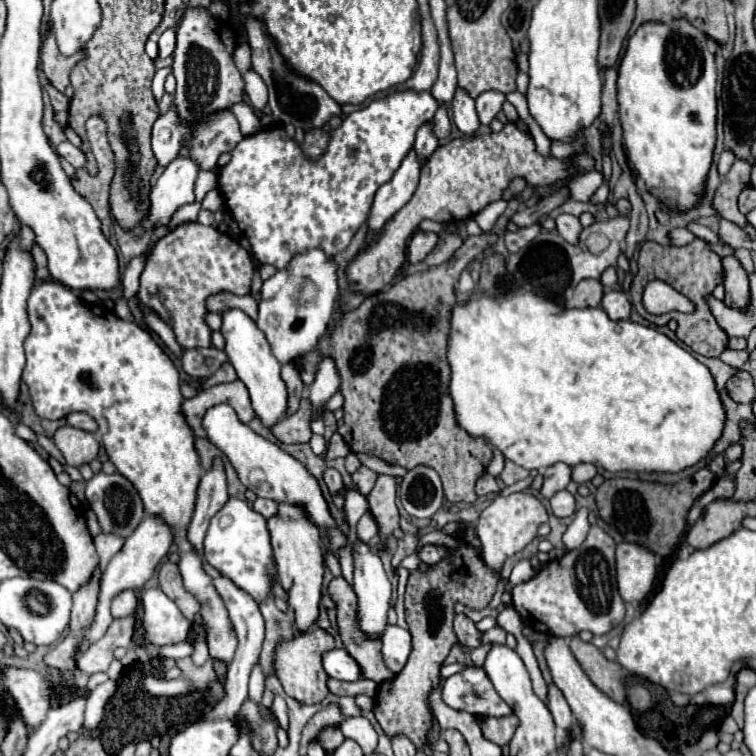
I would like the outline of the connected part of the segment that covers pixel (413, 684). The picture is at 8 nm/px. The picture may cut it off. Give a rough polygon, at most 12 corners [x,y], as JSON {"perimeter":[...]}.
{"perimeter":[[460,540],[412,570],[412,652],[378,684],[374,716],[418,748],[432,726],[428,694],[458,642],[454,604],[492,600],[498,574]]}

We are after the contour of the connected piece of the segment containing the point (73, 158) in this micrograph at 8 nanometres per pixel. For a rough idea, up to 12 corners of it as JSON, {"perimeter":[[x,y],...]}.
{"perimeter":[[68,140],[56,150],[74,168],[84,168],[84,152]]}

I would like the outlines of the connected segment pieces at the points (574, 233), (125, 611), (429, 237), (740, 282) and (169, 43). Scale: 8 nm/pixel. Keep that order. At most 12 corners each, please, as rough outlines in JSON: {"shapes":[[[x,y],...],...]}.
{"shapes":[[[572,214],[556,218],[556,230],[566,242],[578,244],[582,224]],[[120,592],[112,604],[114,618],[136,614],[136,592]],[[418,230],[408,246],[408,262],[432,252],[438,234]],[[724,256],[724,304],[746,308],[750,286],[736,256]],[[168,28],[158,40],[158,58],[174,52],[174,28]]]}

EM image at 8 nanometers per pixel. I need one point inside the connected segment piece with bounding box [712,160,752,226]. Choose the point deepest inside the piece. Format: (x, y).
(725, 202)

